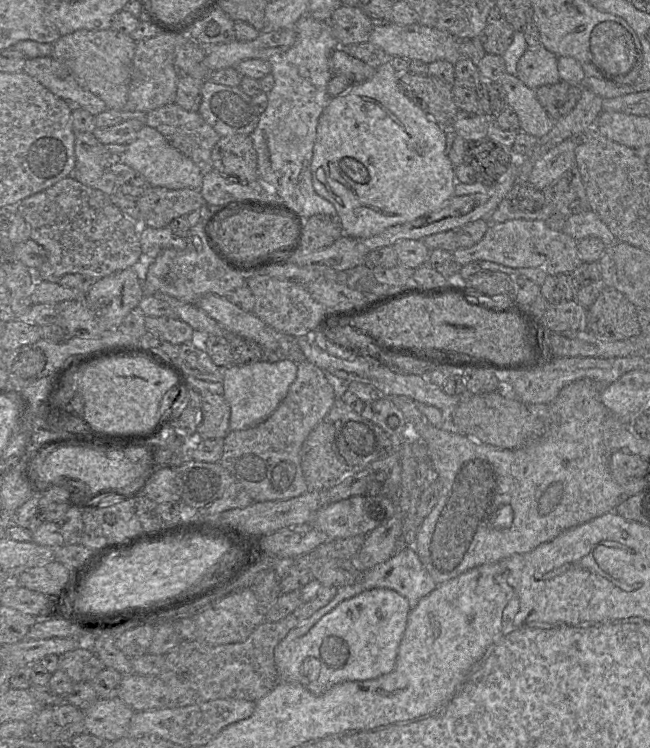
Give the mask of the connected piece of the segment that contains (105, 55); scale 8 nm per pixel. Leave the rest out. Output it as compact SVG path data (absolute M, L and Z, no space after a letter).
M113 29L78 30L53 43L51 57L65 63L78 82L100 97L108 109L124 111L128 99L136 41L131 36Z

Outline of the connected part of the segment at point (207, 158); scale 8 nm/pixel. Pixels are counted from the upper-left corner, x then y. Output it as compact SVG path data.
M172 103L148 112L145 125L159 131L172 147L191 159L203 175L214 170L212 150L221 136L198 112L186 111L181 106Z

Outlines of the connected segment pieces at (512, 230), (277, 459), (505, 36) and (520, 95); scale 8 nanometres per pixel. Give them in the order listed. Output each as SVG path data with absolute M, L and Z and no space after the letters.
M512 219L490 223L484 237L469 248L458 248L453 253L456 262L464 266L471 262L489 261L519 268L542 269L547 275L570 274L580 264L576 240L563 231L550 229L544 220Z
M308 361L297 365L296 378L276 410L262 423L245 430L230 430L224 438L224 449L219 463L247 491L254 502L288 500L308 491L301 469L300 450L310 432L329 413L336 398L335 390L322 369Z
M493 8L477 41L482 52L503 56L513 41L514 32L502 13L497 8Z
M505 73L500 80L506 95L506 104L518 116L519 129L541 138L554 125L554 119L541 106L535 90L528 88L516 75Z

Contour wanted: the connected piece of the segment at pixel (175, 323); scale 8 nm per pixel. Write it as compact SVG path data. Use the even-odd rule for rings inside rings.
M146 316L145 327L148 336L165 340L173 345L182 345L193 340L194 329L179 318Z

